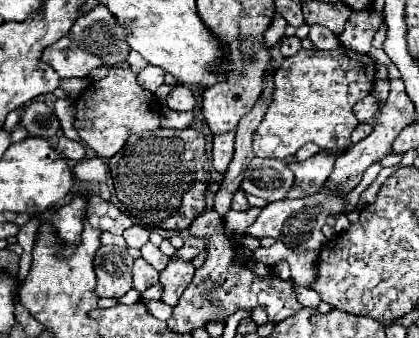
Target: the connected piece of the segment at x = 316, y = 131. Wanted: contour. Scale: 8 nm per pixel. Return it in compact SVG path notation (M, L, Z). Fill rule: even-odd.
M336 48L332 52L314 50L316 58L308 58L310 52L300 50L296 56L286 58L278 68L274 80L274 100L254 132L254 154L258 158L286 160L294 156L306 142L314 142L328 148L350 146L350 134L360 124L352 112L352 106L372 92L376 64L370 56L352 52L348 48Z

